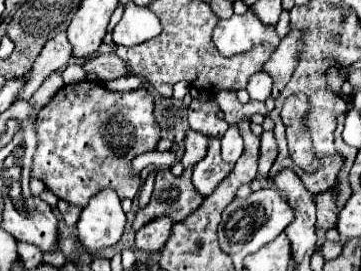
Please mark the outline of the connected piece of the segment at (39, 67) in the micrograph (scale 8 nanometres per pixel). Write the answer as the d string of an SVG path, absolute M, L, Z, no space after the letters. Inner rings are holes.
M59 32L55 38L51 38L45 48L41 50L41 54L37 56L33 68L31 68L31 78L27 78L25 86L19 90L17 94L17 100L23 100L23 98L31 98L33 92L43 84L43 80L57 72L59 68L67 66L69 64L69 58L71 58L71 44L67 40L67 34L65 32Z

